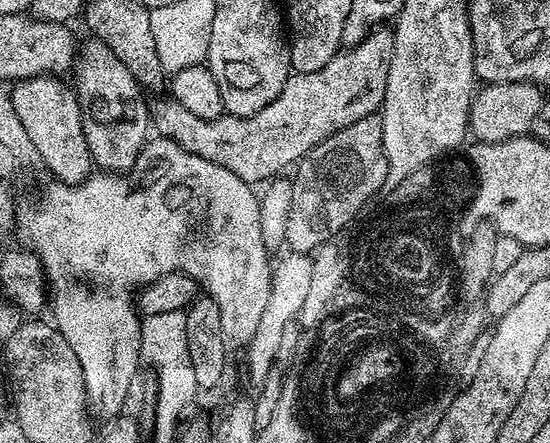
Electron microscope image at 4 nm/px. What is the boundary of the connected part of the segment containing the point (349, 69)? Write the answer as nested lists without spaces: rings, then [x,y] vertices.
[[[378,26],[366,34],[358,44],[346,47],[323,66],[323,70],[310,72],[293,72],[287,78],[283,90],[263,110],[250,116],[223,115],[214,120],[198,118],[184,106],[179,106],[171,98],[157,98],[151,104],[151,124],[157,128],[164,139],[183,146],[191,154],[199,158],[207,158],[207,162],[215,162],[215,166],[223,166],[231,174],[243,178],[251,186],[260,185],[280,177],[284,168],[292,169],[319,142],[323,142],[340,128],[351,126],[351,122],[359,122],[359,118],[374,115],[380,109],[387,90],[387,70],[391,66],[391,50],[393,34],[388,27]]]

